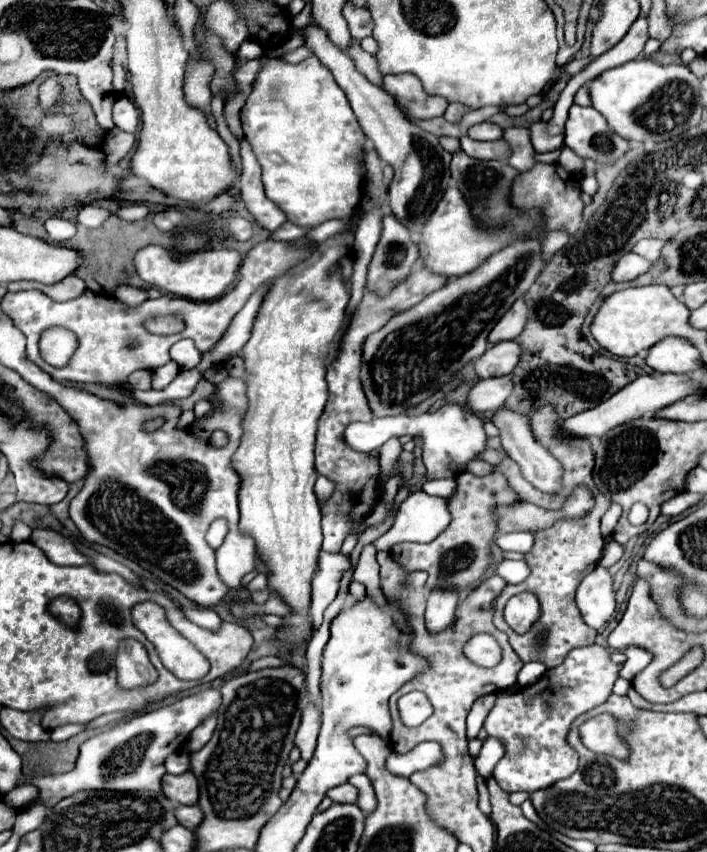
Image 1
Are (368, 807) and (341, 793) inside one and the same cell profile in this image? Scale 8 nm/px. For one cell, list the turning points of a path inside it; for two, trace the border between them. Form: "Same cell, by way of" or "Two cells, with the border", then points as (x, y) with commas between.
Two cells, with the border (349, 781), (359, 791), (357, 803)

